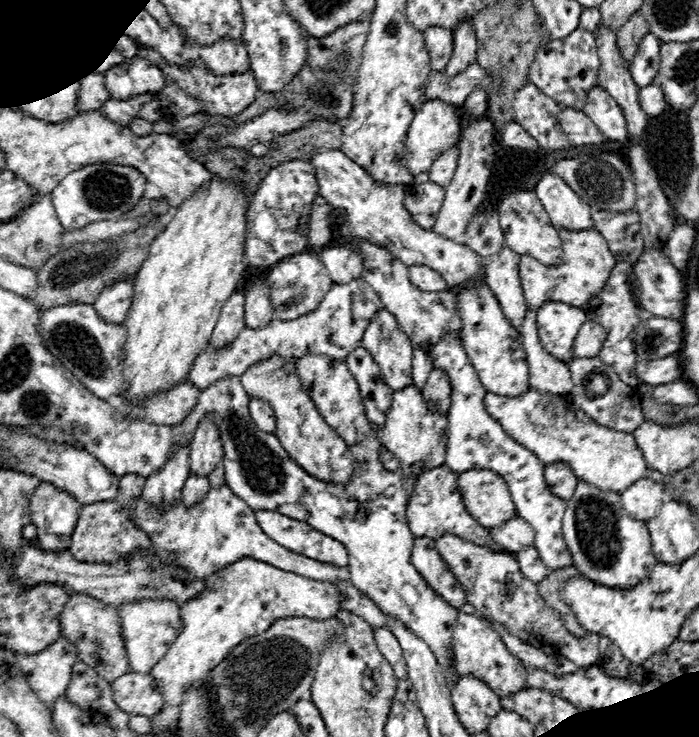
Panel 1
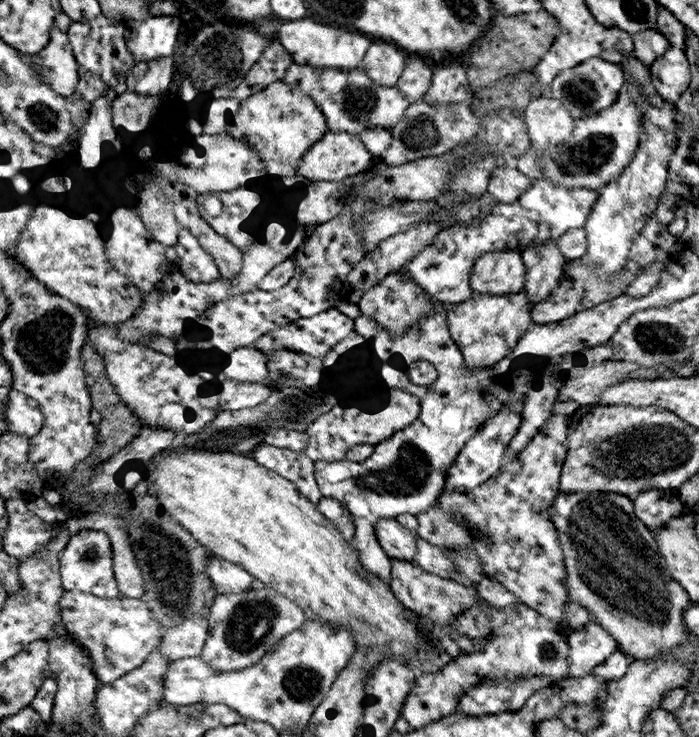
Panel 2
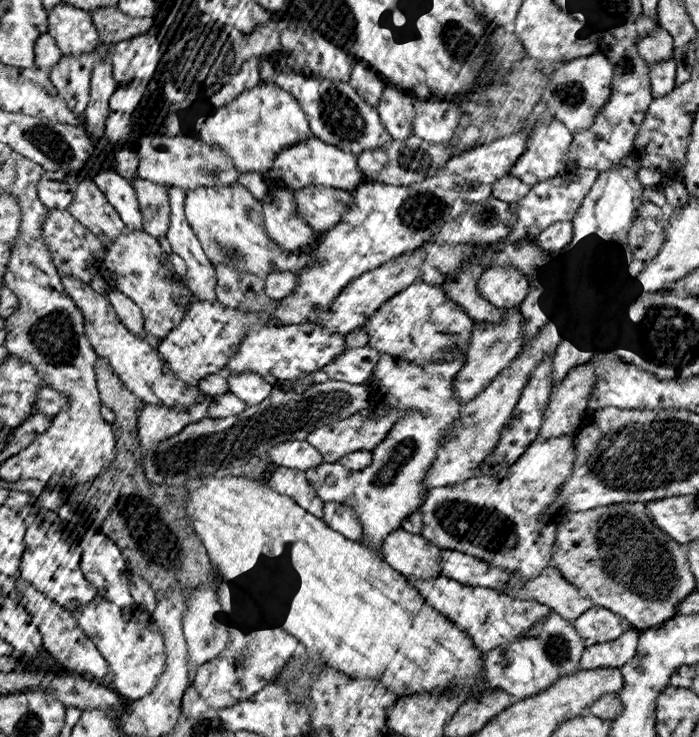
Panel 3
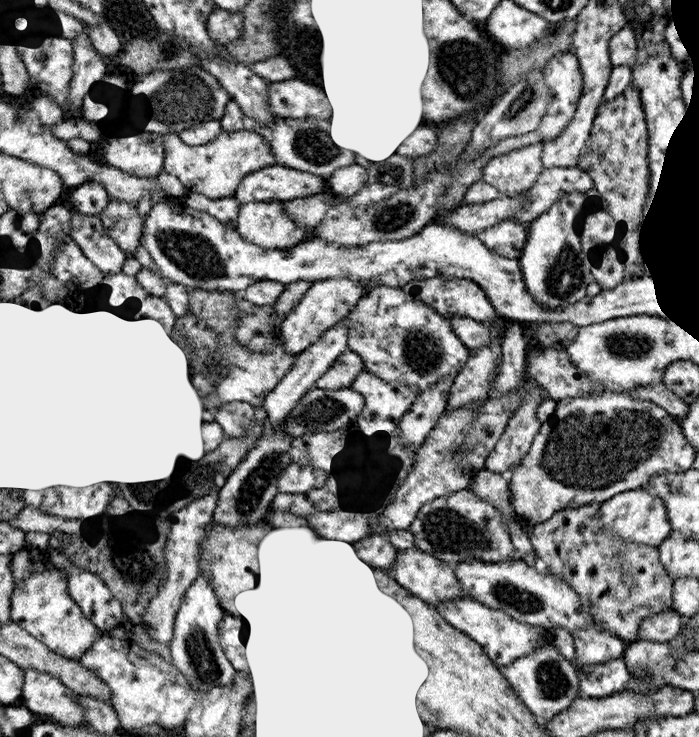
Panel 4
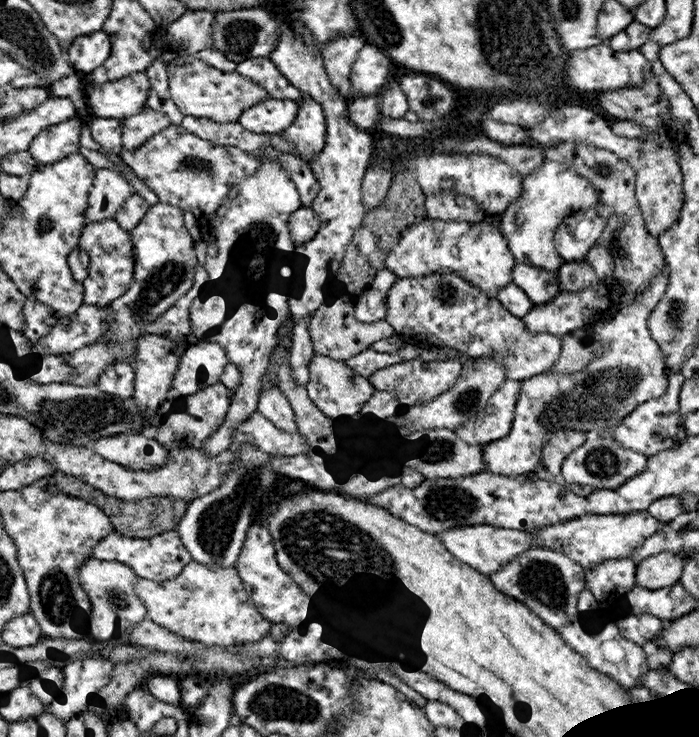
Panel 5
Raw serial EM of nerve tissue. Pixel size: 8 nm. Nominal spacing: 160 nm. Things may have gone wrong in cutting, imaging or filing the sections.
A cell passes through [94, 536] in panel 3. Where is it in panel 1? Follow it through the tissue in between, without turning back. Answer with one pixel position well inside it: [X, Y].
[104, 193]

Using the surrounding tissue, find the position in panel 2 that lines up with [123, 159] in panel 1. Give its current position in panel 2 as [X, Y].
[72, 535]

